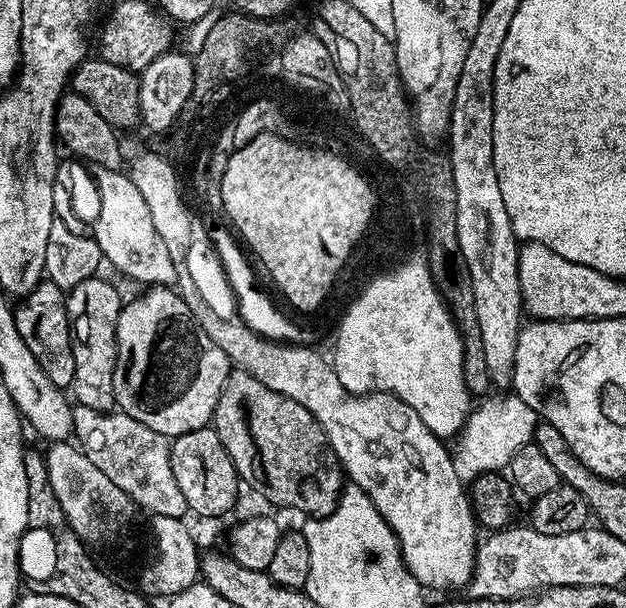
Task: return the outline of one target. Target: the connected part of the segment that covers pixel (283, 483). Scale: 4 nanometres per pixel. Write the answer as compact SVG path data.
M234 369L228 375L228 379L220 391L220 399L214 408L212 427L220 435L220 439L224 443L224 447L232 459L234 470L238 472L239 478L241 478L245 484L247 481L260 496L267 497L272 504L283 505L286 509L299 509L300 512L307 513L305 516L310 519L315 517L327 517L329 513L338 506L338 500L342 497L342 490L344 488L344 470L342 466L339 465L336 454L331 451L330 444L326 438L326 432L320 427L320 423L303 407L303 405L296 403L296 399L288 399L284 395L272 391L272 387L264 387L264 383L260 383L260 379L248 375L244 370Z

